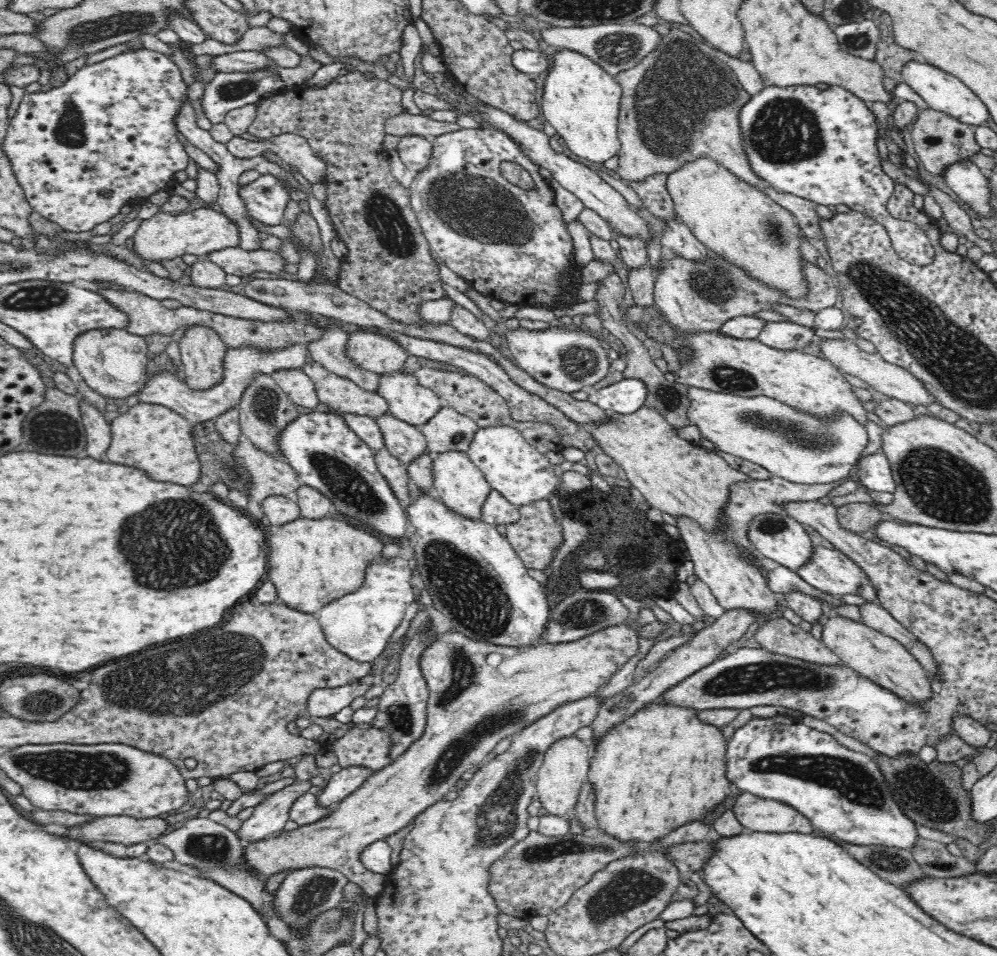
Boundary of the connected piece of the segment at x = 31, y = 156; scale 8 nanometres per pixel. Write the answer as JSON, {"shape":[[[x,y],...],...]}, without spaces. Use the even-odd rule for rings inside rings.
{"shape":[[[139,49],[137,52],[121,53],[113,58],[82,67],[73,76],[68,77],[68,80],[60,88],[50,89],[46,92],[36,91],[35,93],[24,94],[14,117],[10,118],[10,122],[8,122],[2,151],[6,155],[6,159],[10,161],[14,177],[16,177],[16,181],[18,181],[18,185],[20,185],[20,189],[22,189],[24,197],[30,203],[32,210],[38,212],[46,220],[56,223],[63,230],[86,232],[86,230],[92,230],[97,224],[106,222],[108,218],[116,216],[119,213],[118,210],[124,204],[137,205],[142,200],[146,201],[150,194],[175,184],[174,174],[180,172],[180,170],[186,170],[190,159],[184,152],[182,142],[178,142],[176,137],[178,131],[176,131],[176,125],[174,125],[174,116],[178,112],[178,106],[182,104],[180,98],[186,95],[187,92],[188,86],[181,76],[178,66],[172,63],[172,60],[169,60],[166,55],[160,52]],[[102,190],[110,190],[110,196],[107,198],[100,195]]]}

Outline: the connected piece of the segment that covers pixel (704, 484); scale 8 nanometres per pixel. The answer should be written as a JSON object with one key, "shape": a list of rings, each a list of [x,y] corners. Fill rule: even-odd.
{"shape":[[[645,403],[630,414],[610,411],[602,422],[588,422],[585,426],[596,445],[623,468],[627,484],[638,489],[652,507],[672,517],[692,518],[706,531],[719,528],[719,515],[729,498],[732,482],[750,478],[730,467],[714,451],[680,437],[667,418]]]}

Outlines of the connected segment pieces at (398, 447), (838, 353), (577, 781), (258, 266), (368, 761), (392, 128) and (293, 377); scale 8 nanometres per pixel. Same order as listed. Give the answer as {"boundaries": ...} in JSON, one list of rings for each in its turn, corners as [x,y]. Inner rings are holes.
{"boundaries":[[[[390,412],[378,414],[374,423],[380,427],[384,448],[399,461],[408,465],[410,460],[422,454],[422,450],[427,450],[422,431],[417,426],[396,418]]],[[[826,339],[821,344],[822,352],[826,355],[826,358],[835,366],[838,367],[841,372],[846,374],[852,374],[856,378],[860,378],[872,386],[874,390],[886,394],[889,398],[897,398],[904,402],[909,403],[911,406],[921,406],[926,408],[929,404],[937,402],[936,397],[914,376],[914,374],[908,372],[905,368],[886,362],[879,354],[868,353],[860,349],[857,345],[852,343],[851,340],[834,340]]],[[[574,734],[560,736],[560,738],[556,738],[556,742],[552,742],[548,746],[548,750],[542,758],[542,767],[537,774],[537,794],[541,806],[546,808],[550,814],[565,816],[566,812],[572,810],[577,804],[581,790],[580,784],[587,782],[590,756],[589,743],[582,741]]],[[[240,246],[214,251],[206,256],[228,274],[244,277],[258,272],[282,273],[284,257],[266,249],[244,250]]],[[[371,725],[351,728],[339,741],[331,745],[338,757],[342,769],[350,766],[362,766],[372,769],[374,773],[393,762],[388,755],[390,737],[388,733]]],[[[406,110],[384,122],[385,134],[392,134],[392,136],[417,134],[432,139],[440,134],[460,129],[458,123],[440,122],[426,115],[410,114]]],[[[301,368],[277,370],[271,375],[294,404],[311,409],[318,404],[314,383]]]]}

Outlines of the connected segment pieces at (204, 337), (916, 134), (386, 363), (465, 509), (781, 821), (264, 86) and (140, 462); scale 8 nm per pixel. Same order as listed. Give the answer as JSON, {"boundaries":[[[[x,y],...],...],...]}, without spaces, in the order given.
{"boundaries":[[[[186,326],[178,340],[185,380],[194,390],[206,390],[222,378],[225,342],[209,326]]],[[[928,108],[919,111],[918,117],[910,125],[906,137],[914,143],[913,146],[924,164],[924,168],[934,176],[940,176],[944,166],[967,160],[981,150],[974,137],[974,128],[974,125],[966,124],[949,114]]],[[[360,327],[349,333],[347,350],[360,368],[379,375],[404,370],[409,356],[397,340],[372,327]]],[[[466,451],[438,452],[437,458],[432,462],[432,476],[434,493],[446,507],[466,518],[481,519],[482,506],[492,489],[484,473],[469,459]]],[[[741,792],[733,805],[738,822],[746,830],[754,832],[798,831],[813,833],[814,828],[802,813],[785,802],[760,798],[752,793]]],[[[218,72],[211,82],[206,83],[204,95],[200,96],[200,107],[204,117],[212,124],[225,120],[226,113],[244,106],[245,104],[258,103],[263,98],[278,95],[284,90],[285,85],[281,78],[273,78],[269,72],[248,72],[248,74],[220,73]]],[[[138,402],[110,423],[110,446],[105,455],[110,462],[122,462],[144,470],[160,482],[191,487],[200,478],[200,461],[190,435],[192,423],[160,404]]]]}

